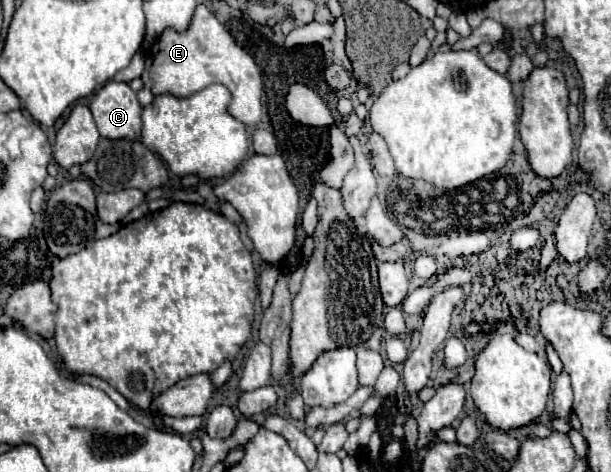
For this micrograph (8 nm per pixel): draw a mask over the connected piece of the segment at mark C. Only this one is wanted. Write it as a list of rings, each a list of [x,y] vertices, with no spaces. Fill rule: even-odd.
[[[108,82],[92,98],[90,112],[94,114],[98,132],[108,140],[138,140],[142,132],[142,106],[136,92],[128,84]]]

